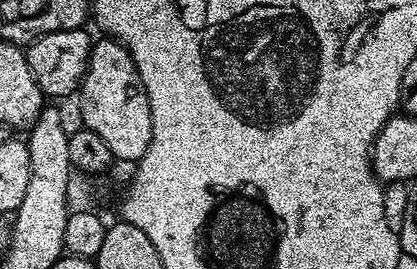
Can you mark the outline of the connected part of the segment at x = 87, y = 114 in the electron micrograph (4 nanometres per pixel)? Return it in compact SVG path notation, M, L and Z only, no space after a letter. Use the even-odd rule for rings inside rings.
M113 39L95 40L90 46L90 64L82 76L81 124L108 143L111 158L136 163L148 151L152 139L152 111L136 63L124 45Z

